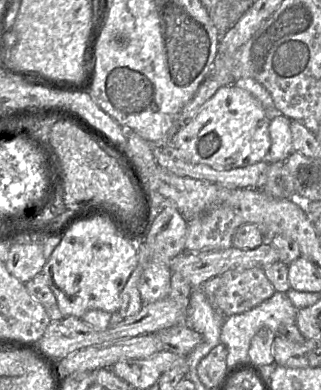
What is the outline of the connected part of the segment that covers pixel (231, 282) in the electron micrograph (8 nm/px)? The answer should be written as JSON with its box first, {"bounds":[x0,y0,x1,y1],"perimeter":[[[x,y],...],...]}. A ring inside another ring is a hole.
{"bounds":[212,269,274,316],"perimeter":[[[263,269],[230,270],[221,275],[222,284],[213,295],[212,307],[223,316],[246,312],[274,293]]]}

